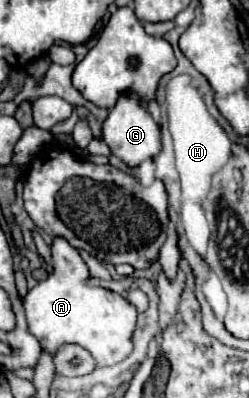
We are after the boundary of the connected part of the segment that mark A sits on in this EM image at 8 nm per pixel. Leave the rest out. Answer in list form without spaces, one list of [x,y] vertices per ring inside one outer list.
[[[53,238],[53,272],[47,280],[39,282],[25,296],[25,314],[29,332],[41,342],[45,350],[51,354],[65,342],[81,344],[91,352],[97,366],[111,366],[121,362],[133,350],[133,330],[137,310],[117,292],[89,286],[85,280],[89,278],[89,270],[79,256],[79,252],[65,240]]]

